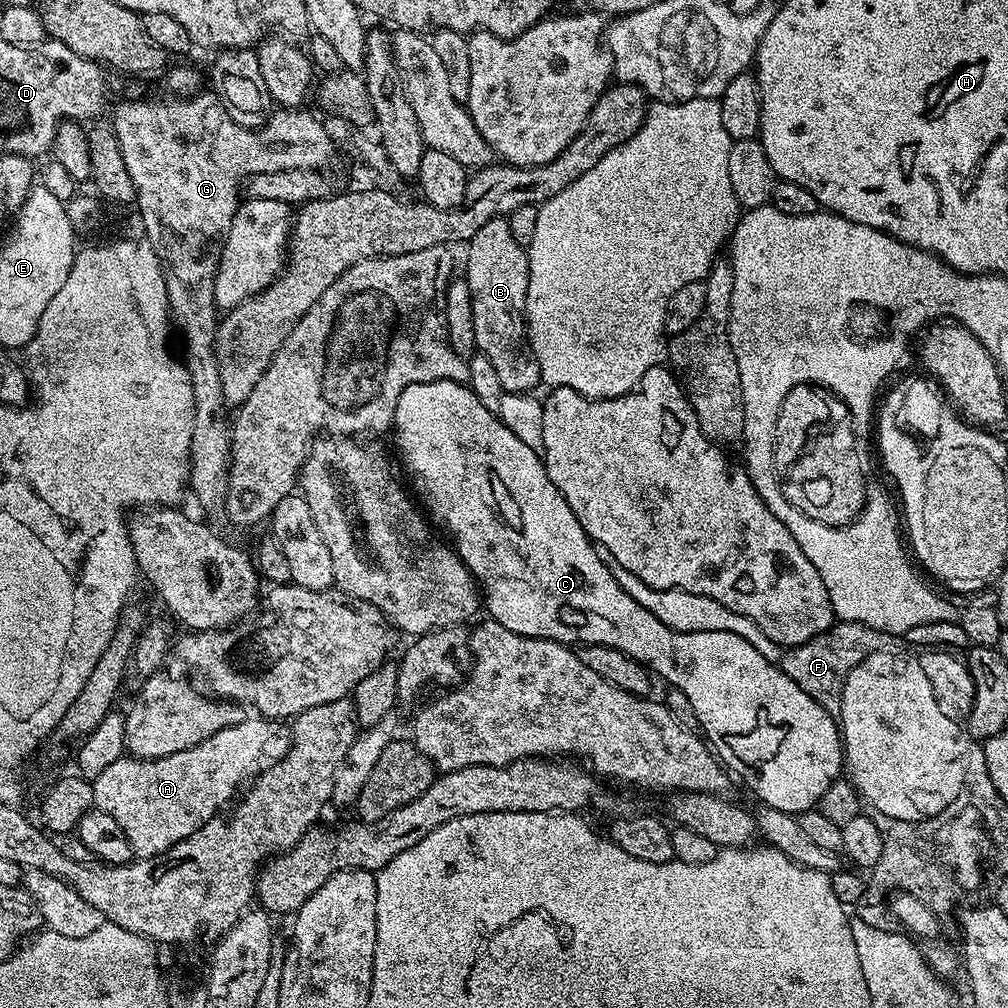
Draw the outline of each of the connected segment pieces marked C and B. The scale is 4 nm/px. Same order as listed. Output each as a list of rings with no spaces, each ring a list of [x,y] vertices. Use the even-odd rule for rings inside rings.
[[[435,380],[434,382],[418,382],[406,386],[402,390],[402,394],[398,398],[398,406],[394,410],[391,431],[396,432],[396,448],[400,451],[400,460],[404,463],[404,472],[408,475],[409,481],[407,480],[407,483],[410,485],[411,491],[415,493],[418,500],[418,495],[420,495],[421,501],[419,500],[419,503],[421,505],[428,504],[429,509],[427,508],[427,511],[430,516],[430,511],[432,511],[433,517],[431,516],[431,519],[433,521],[435,521],[434,519],[441,520],[448,527],[449,534],[456,539],[454,550],[460,555],[460,559],[464,561],[468,569],[472,571],[472,575],[476,577],[479,591],[482,593],[483,607],[486,612],[488,608],[487,615],[491,619],[506,626],[506,630],[514,630],[514,634],[553,640],[569,646],[582,644],[610,646],[614,650],[626,654],[631,660],[637,660],[639,664],[655,673],[657,677],[660,675],[665,680],[665,685],[680,688],[682,694],[686,694],[686,698],[690,698],[690,706],[694,706],[694,714],[700,723],[700,732],[706,737],[713,753],[729,773],[735,774],[737,772],[744,779],[745,786],[757,796],[757,801],[760,804],[769,804],[771,808],[793,814],[807,812],[817,807],[822,794],[828,791],[833,781],[841,775],[846,764],[841,729],[833,716],[826,714],[826,710],[822,710],[822,706],[818,706],[818,702],[814,702],[814,698],[810,698],[810,694],[806,694],[806,690],[802,690],[802,686],[798,686],[798,682],[790,679],[780,668],[779,663],[773,662],[767,656],[758,654],[758,650],[754,650],[754,646],[750,646],[750,642],[746,642],[746,638],[729,632],[675,632],[670,626],[658,622],[658,618],[654,618],[654,614],[650,614],[650,610],[646,610],[646,606],[640,606],[638,602],[634,602],[634,598],[630,598],[630,594],[626,594],[626,590],[622,590],[622,586],[618,586],[614,574],[610,574],[610,570],[606,570],[606,566],[596,553],[596,544],[586,534],[586,530],[582,530],[582,522],[578,522],[574,510],[570,510],[566,498],[562,498],[558,486],[554,486],[554,482],[550,482],[550,474],[544,468],[541,453],[526,446],[525,442],[510,432],[497,413],[482,406],[482,402],[478,402],[478,398],[472,393],[467,383],[459,384],[453,380]]]
[[[503,216],[488,220],[474,238],[467,241],[470,298],[474,306],[474,338],[479,355],[490,358],[504,393],[531,393],[541,387],[538,362],[528,343],[526,331],[526,290],[528,289],[528,254],[514,242],[510,226]]]

